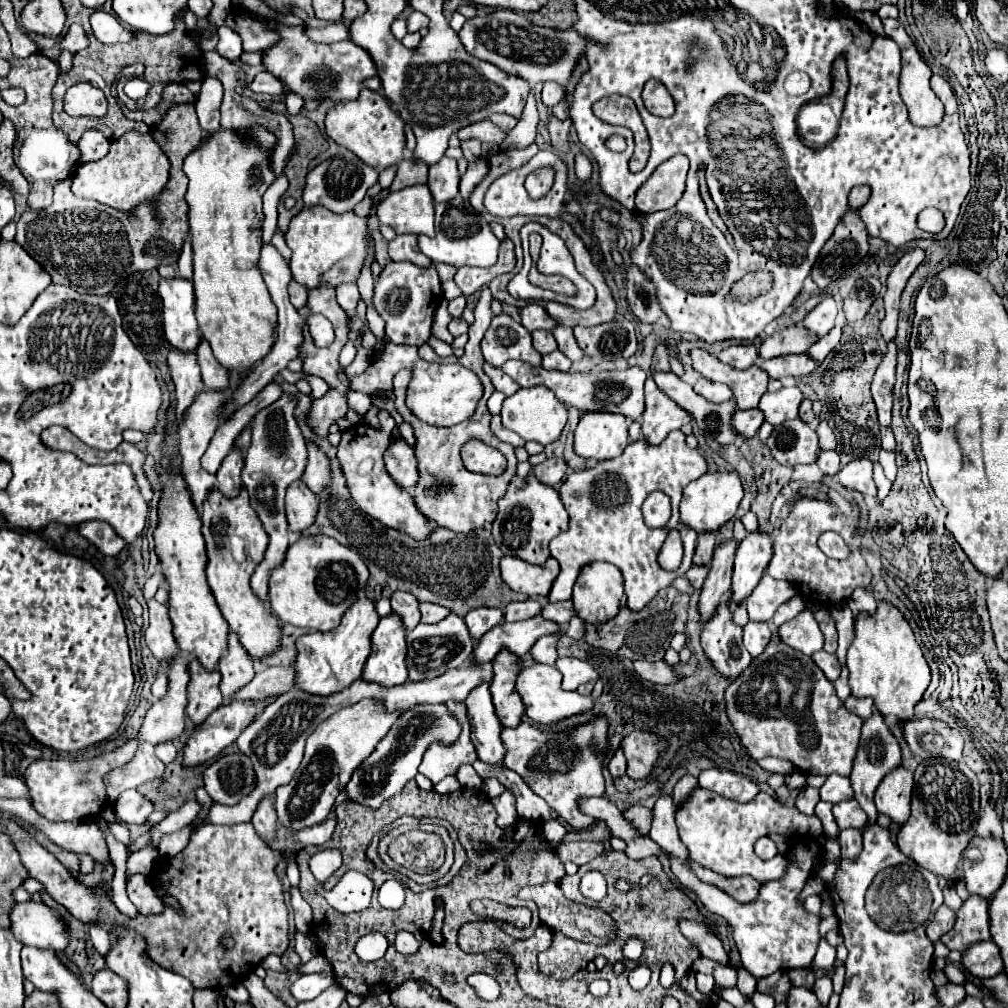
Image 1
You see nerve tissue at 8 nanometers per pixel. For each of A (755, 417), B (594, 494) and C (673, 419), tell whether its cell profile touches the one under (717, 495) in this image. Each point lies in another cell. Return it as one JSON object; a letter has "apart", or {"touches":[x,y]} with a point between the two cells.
{"A":"apart","B":{"touches":[680,503]},"C":"apart"}

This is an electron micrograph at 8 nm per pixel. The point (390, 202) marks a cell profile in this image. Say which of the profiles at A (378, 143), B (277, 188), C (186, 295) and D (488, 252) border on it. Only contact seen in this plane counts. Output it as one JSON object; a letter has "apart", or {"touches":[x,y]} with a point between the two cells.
{"A":"apart","B":"apart","C":"apart","D":{"touches":[433,223]}}

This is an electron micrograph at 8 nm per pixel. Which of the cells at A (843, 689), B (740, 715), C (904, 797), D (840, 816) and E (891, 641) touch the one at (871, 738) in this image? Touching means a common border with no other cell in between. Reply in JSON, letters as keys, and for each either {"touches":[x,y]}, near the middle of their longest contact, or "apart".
{"A":"apart","B":{"touches":[857,749]},"C":{"touches":[878,785]},"D":{"touches":[862,810]},"E":{"touches":[881,714]}}

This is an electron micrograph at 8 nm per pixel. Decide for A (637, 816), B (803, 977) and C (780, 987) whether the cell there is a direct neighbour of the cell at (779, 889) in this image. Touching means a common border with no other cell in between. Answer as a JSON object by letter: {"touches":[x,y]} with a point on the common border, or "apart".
{"A":{"touches":[652,821]},"B":{"touches":[798,968]},"C":{"touches":[771,974]}}

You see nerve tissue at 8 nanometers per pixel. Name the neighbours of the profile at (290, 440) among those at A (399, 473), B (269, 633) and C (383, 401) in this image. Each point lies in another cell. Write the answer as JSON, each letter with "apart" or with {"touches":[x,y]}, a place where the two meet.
{"A":"apart","B":{"touches":[266,545]},"C":"apart"}

